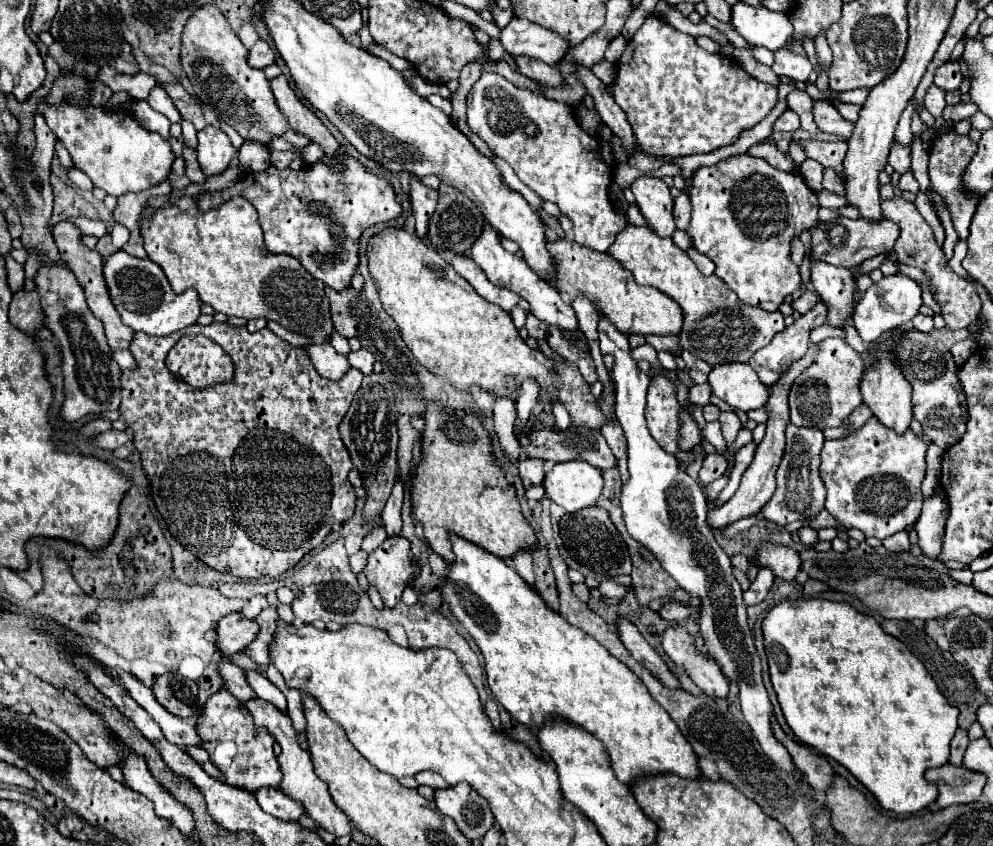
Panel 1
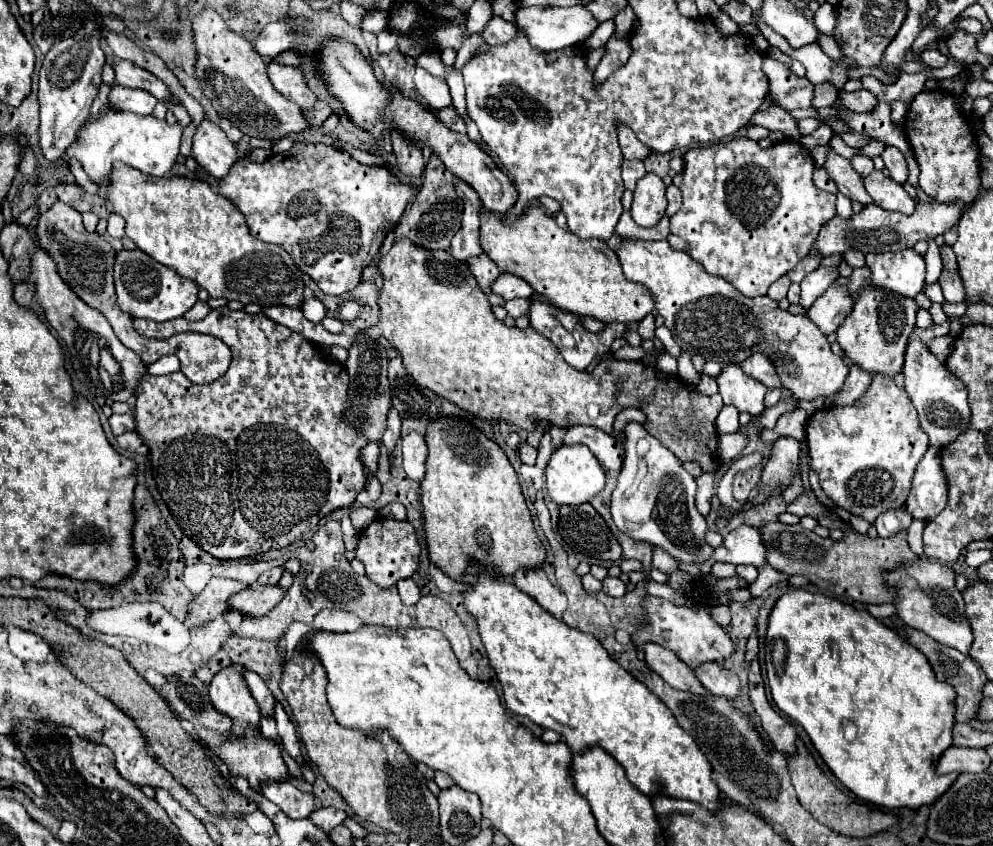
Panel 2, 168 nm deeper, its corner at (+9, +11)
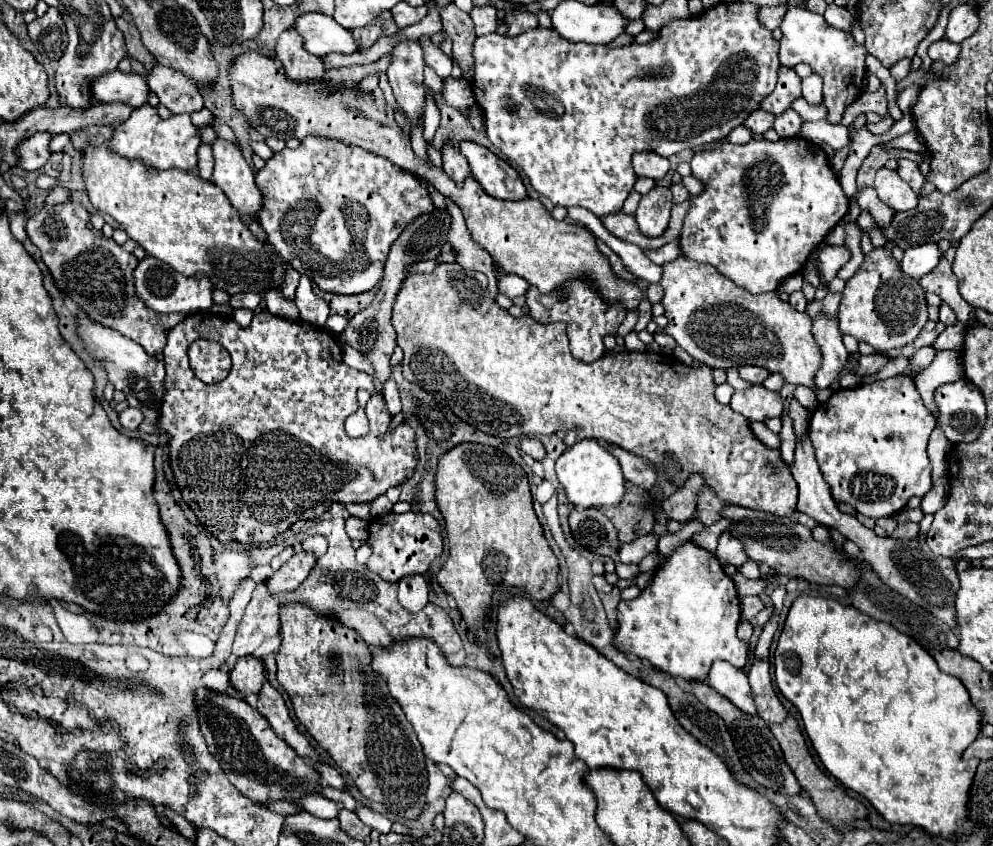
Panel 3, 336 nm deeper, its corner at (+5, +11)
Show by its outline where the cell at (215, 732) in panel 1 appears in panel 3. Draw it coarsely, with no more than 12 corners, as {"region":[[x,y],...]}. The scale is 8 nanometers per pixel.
{"region":[[242,656],[230,670],[230,686],[240,694],[258,694],[264,664]]}

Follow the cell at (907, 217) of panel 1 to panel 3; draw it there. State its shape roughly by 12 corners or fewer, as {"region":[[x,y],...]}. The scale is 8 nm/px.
{"region":[[880,168],[874,188],[894,210],[912,210],[916,192],[894,170]]}

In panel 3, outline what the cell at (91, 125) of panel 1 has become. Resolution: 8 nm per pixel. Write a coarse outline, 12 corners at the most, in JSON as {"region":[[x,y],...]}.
{"region":[[140,106],[108,148],[154,170],[190,170],[200,146],[188,114]]}

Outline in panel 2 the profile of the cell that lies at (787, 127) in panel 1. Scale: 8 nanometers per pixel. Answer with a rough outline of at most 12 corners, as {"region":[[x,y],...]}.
{"region":[[776,106],[758,110],[750,122],[800,138],[796,120]]}

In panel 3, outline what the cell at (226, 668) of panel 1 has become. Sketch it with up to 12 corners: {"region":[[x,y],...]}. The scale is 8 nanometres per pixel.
{"region":[[268,680],[258,712],[302,758],[322,762]]}

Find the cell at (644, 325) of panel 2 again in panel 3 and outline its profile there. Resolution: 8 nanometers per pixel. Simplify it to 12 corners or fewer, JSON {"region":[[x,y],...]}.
{"region":[[642,300],[636,332],[644,330],[652,320],[652,304]]}

